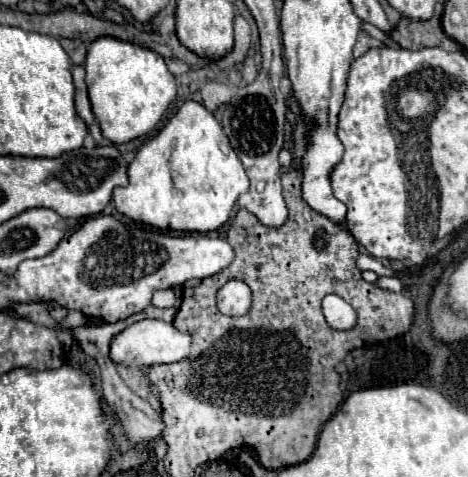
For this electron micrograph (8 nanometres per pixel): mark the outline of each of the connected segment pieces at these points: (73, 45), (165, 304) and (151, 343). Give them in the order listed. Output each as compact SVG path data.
M61 40L61 46L65 48L65 52L73 60L73 64L83 64L85 54L87 54L87 46L81 40Z
M159 290L153 294L153 304L157 308L169 308L169 306L175 306L175 294L173 290Z
M141 320L115 336L115 340L111 342L111 348L109 348L109 358L115 364L135 366L135 368L169 364L169 362L183 360L189 354L189 344L191 344L189 334L175 330L173 324L167 324L161 320Z

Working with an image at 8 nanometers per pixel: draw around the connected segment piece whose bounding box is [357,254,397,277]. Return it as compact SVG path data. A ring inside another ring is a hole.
M362 254L359 256L359 258L357 259L357 268L359 268L361 271L373 271L378 276L397 276L397 273L395 271L390 268L386 268L379 260L367 254Z

